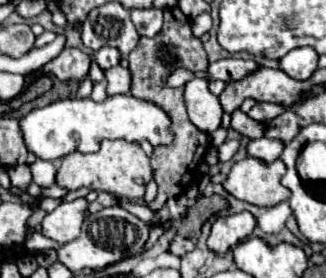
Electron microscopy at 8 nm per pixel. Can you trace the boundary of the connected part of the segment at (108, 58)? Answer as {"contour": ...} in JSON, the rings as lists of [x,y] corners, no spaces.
{"contour":[[[105,46],[105,48],[95,52],[95,62],[99,64],[101,70],[109,70],[111,66],[117,66],[121,62],[121,54],[119,54],[119,50]]]}

